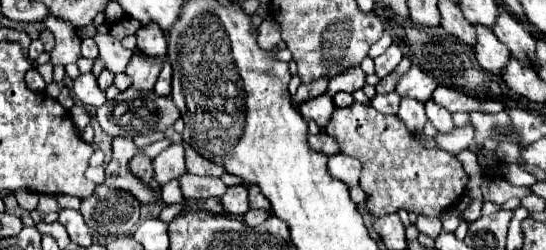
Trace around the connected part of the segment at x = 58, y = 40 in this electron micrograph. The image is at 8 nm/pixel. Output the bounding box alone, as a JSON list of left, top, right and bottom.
[43,16,81,64]

